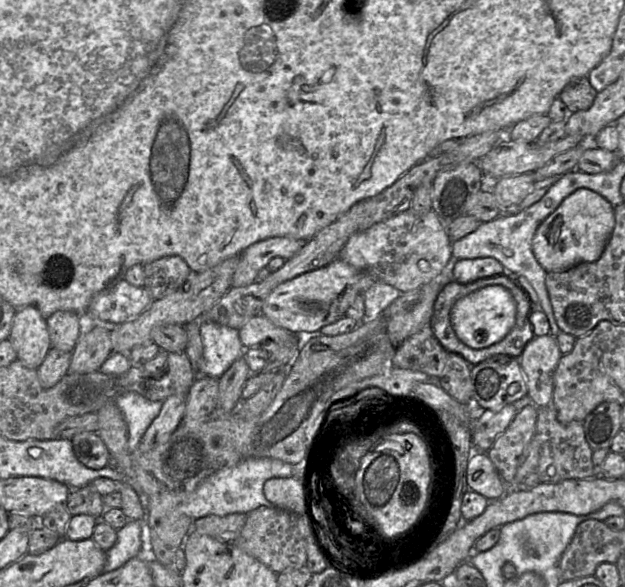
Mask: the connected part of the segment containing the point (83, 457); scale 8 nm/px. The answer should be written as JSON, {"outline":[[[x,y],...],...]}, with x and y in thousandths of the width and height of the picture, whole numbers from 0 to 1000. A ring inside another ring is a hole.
{"outline":[[[125,738],[114,755],[120,779],[139,797],[158,801],[176,790],[176,772],[155,738]]]}

